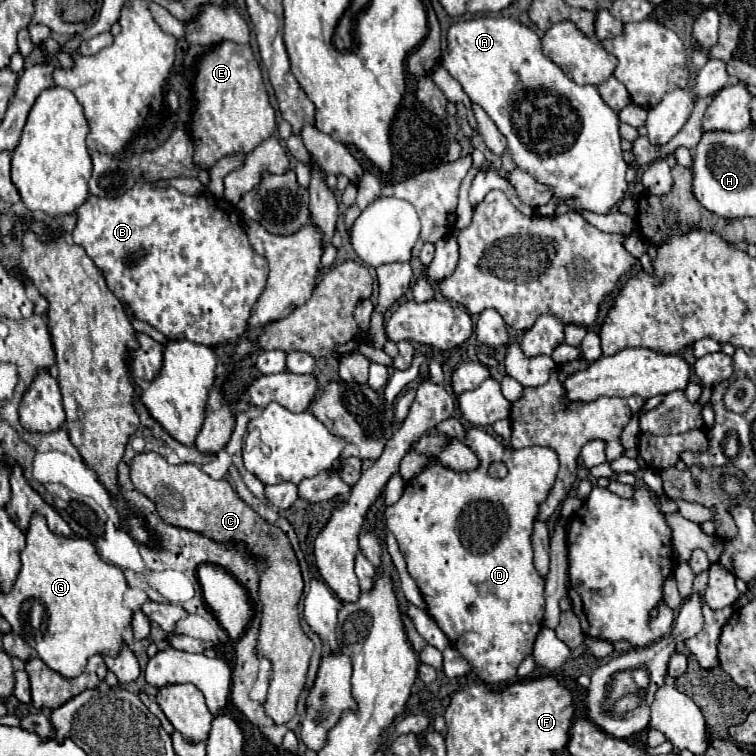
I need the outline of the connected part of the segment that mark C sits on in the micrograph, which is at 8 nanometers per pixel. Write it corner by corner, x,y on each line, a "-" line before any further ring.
138,453
130,463
130,475
134,487
156,505
158,515
168,525
200,531
200,535
208,535
208,539
216,539
216,543
240,543
250,557
266,561
266,571
258,581
262,617
256,643
256,651
272,663
272,679
268,683
264,711
276,725
288,723
296,715
296,703
306,685
308,663
314,651
314,643
300,627
298,601
304,581
288,537
282,529
272,527
252,511
226,479
212,479
196,465
170,465
158,453

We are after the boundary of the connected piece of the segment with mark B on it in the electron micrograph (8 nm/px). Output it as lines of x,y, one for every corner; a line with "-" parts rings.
138,177
136,185
116,199
90,195
76,213
74,243
84,247
104,275
108,289
128,305
134,319
146,321
172,341
188,339
210,347
236,341
246,333
252,307
266,287
268,261
252,249
240,213
224,197
190,197
174,187
160,189
152,181

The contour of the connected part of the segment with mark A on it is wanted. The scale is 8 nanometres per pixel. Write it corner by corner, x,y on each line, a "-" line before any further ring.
480,17
480,19
472,19
472,21
462,21
462,23
456,23
450,27
448,31
448,53
444,53
442,57
442,67
462,85
462,89
466,91
466,95
470,97
472,103
478,103
486,113
488,117
496,123
496,127
502,131
502,135
506,137
508,141
508,153
512,155
512,161
516,163
518,169
530,173
538,183
546,185
552,193
554,199
560,199
562,205
574,209
574,211
588,211
588,213
610,213
616,209
616,205
624,199
626,191
628,191
628,183
624,179
626,175
626,169
628,169
628,163
624,161
622,157
622,147
620,147
620,133
618,133
618,115
602,101
598,89
594,85
576,85
574,81
570,81
566,77
566,73
552,61
548,59
544,53
542,53
542,47
540,47
540,37
524,27
520,21
516,19
510,19
510,17

